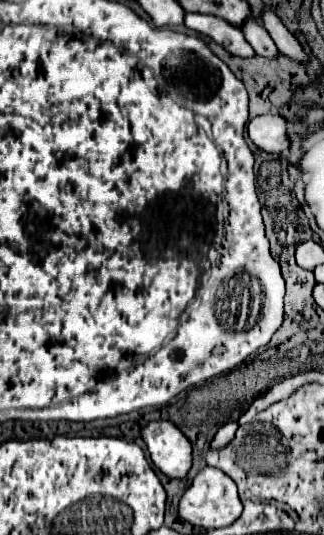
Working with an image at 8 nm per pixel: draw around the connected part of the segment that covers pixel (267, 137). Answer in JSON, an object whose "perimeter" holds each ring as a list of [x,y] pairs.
{"perimeter":[[[279,113],[259,115],[249,121],[249,137],[251,141],[267,151],[267,153],[287,153],[289,151],[289,137],[287,137],[287,119]]]}

